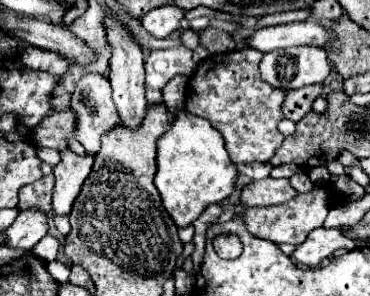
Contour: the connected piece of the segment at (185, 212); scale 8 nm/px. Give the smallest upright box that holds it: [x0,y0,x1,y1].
[154,78,238,228]

